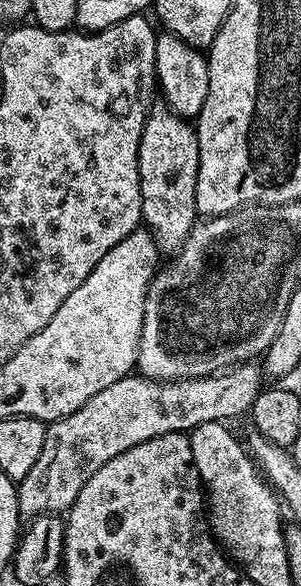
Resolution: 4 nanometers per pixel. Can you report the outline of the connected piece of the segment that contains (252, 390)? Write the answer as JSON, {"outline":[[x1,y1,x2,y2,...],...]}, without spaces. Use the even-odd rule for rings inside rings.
{"outline":[[246,362,194,380,152,380,130,374,119,382,111,382,107,390,99,390,75,414,67,414,46,427,43,450,35,466,17,484,18,513,25,518,68,513,75,498,79,498,79,490,87,486,87,478,103,462,123,454,123,450,163,434,188,434,203,422,233,422,236,416,244,417,262,392,261,380,262,369,256,363]]}

